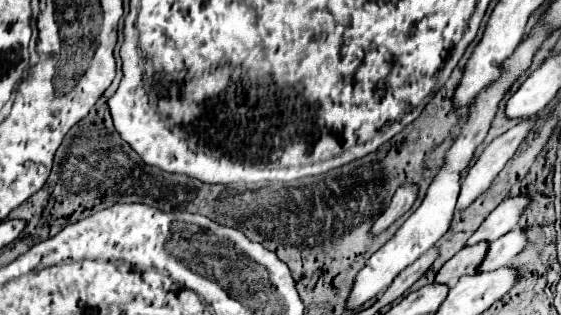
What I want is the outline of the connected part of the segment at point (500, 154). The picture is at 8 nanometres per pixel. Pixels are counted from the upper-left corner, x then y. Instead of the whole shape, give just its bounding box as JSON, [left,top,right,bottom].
[455,118,535,212]

